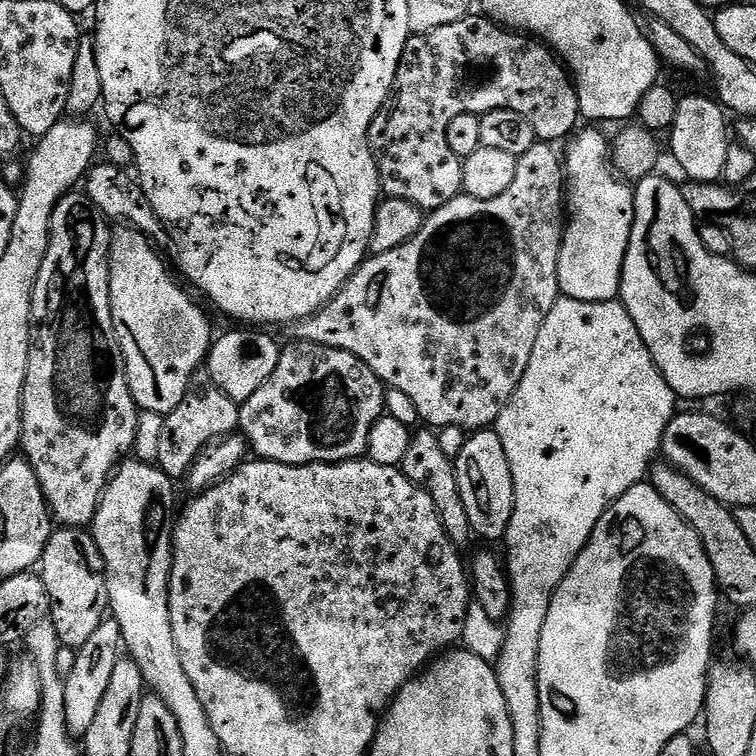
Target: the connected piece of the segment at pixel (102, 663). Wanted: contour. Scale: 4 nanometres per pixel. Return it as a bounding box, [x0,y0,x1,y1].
[62,618,121,738]

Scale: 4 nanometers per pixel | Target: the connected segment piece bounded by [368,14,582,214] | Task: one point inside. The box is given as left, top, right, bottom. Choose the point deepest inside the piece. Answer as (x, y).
(474, 65)

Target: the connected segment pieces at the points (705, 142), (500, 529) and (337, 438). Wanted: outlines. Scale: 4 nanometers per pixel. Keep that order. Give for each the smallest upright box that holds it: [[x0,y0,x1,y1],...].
[[670,95,730,184],[454,430,514,541],[239,340,386,464]]

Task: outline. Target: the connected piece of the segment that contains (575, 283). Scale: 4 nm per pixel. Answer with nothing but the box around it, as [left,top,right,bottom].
[558,128,636,302]

